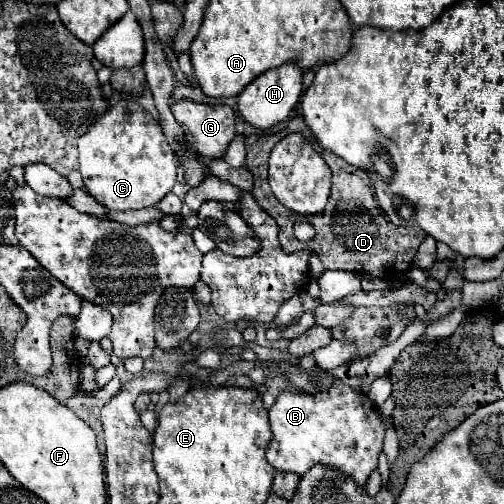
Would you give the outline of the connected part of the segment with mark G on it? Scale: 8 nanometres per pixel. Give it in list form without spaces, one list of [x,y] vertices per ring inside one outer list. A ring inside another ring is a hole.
[[[180,99],[176,103],[172,103],[172,113],[176,117],[176,121],[180,123],[180,127],[184,127],[184,135],[186,141],[202,155],[202,157],[222,157],[230,145],[230,141],[234,139],[236,131],[234,131],[234,123],[236,123],[236,115],[232,111],[232,107],[228,105],[206,105],[206,103],[196,103],[190,99]]]

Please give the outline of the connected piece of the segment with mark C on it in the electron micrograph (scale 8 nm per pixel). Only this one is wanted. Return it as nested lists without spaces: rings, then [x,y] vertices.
[[[126,99],[110,105],[108,111],[78,139],[78,159],[88,193],[108,209],[126,211],[156,205],[176,181],[176,157],[166,135],[160,131],[160,123],[142,105]]]

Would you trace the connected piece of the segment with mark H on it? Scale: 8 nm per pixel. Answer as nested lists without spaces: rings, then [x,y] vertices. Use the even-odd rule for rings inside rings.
[[[284,63],[276,69],[270,69],[258,75],[240,95],[238,95],[238,111],[240,115],[258,129],[268,129],[280,121],[284,121],[292,109],[296,107],[302,95],[302,71],[298,63]]]

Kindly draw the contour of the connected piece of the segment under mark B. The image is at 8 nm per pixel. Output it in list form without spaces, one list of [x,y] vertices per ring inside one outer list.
[[[338,381],[338,385],[334,385],[332,389],[322,391],[322,393],[282,391],[270,409],[270,429],[272,429],[272,439],[270,439],[270,445],[266,451],[266,459],[274,469],[304,475],[304,471],[308,471],[312,465],[326,463],[326,465],[334,465],[340,471],[354,477],[354,481],[358,485],[364,485],[370,471],[378,465],[378,455],[382,451],[384,431],[386,431],[386,427],[382,425],[382,421],[378,417],[376,407],[370,403],[370,399],[364,393],[356,393],[352,387],[348,387],[340,381]]]

